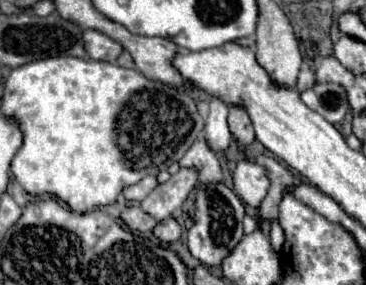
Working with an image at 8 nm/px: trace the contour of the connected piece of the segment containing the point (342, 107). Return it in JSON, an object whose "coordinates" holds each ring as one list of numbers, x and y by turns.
{"coordinates":[[315,84,311,90,301,92,301,100,331,124,339,124,349,112,347,94,337,84]]}

